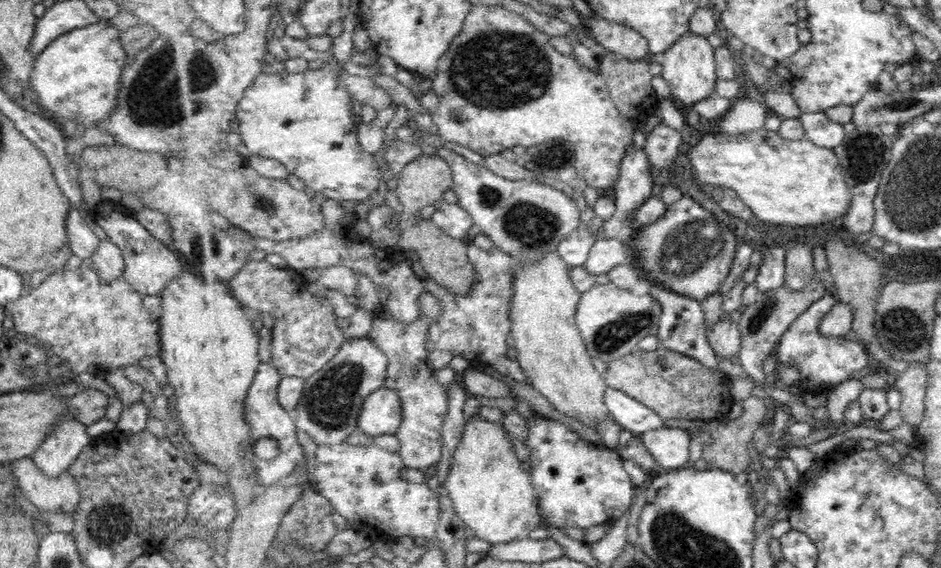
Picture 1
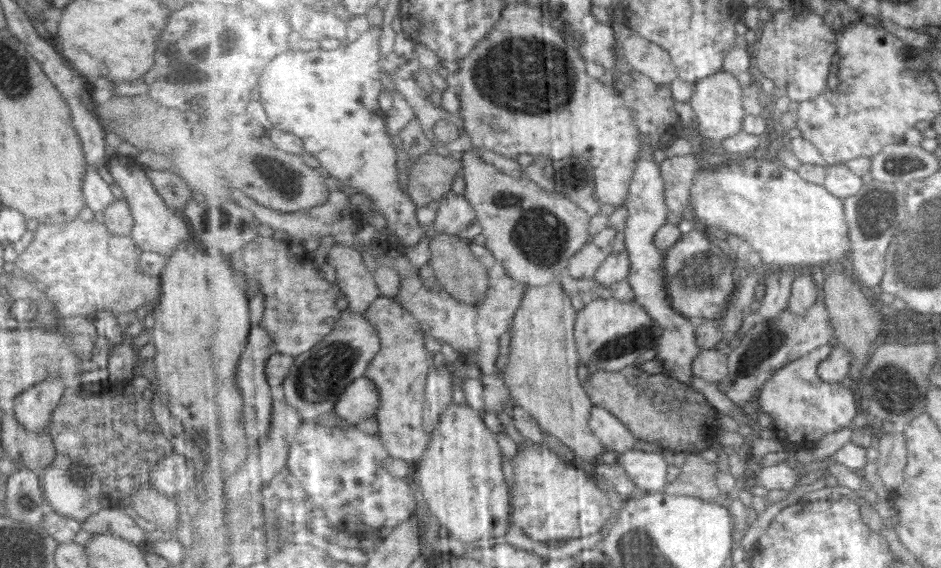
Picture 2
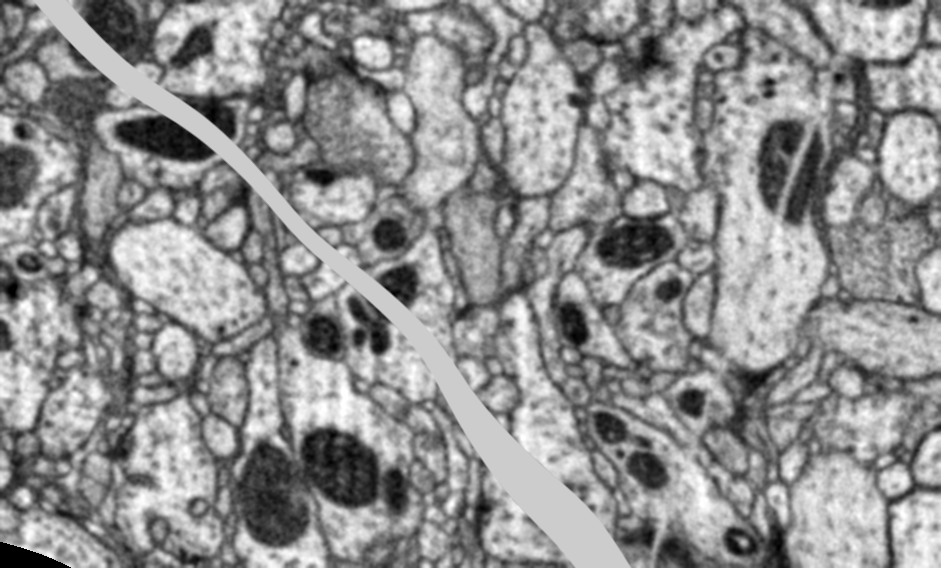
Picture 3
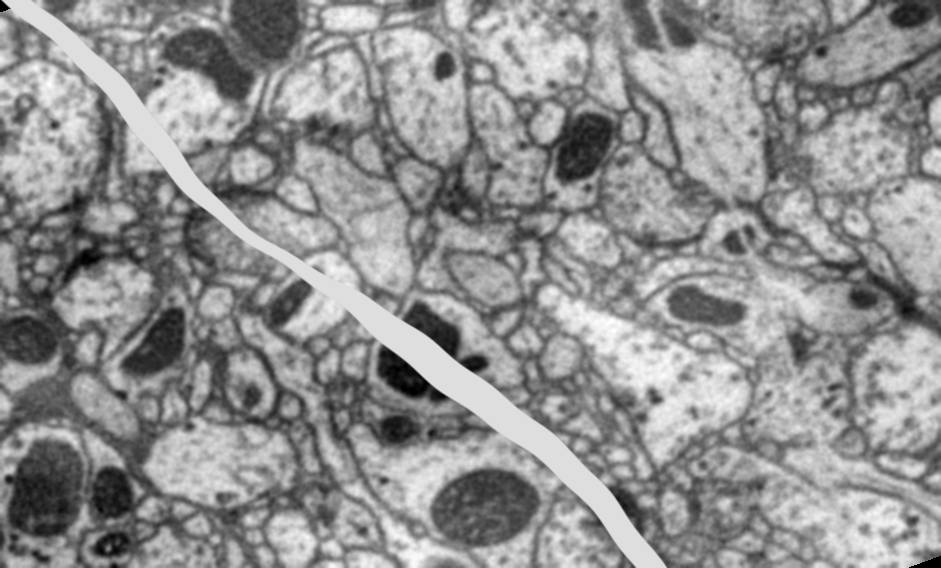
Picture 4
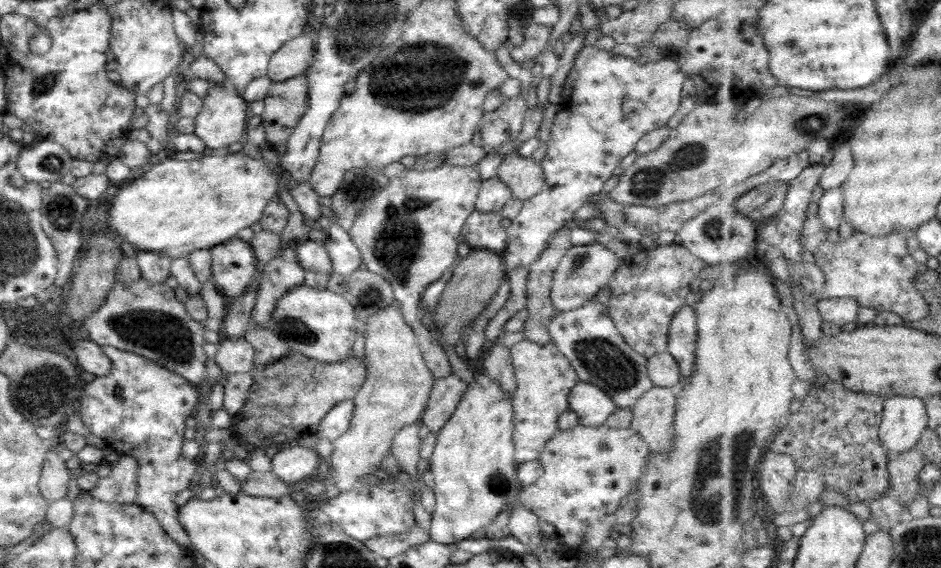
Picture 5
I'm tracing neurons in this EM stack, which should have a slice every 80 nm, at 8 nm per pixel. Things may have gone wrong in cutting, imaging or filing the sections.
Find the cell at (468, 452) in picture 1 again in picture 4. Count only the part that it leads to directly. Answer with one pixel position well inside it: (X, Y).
(425, 83)

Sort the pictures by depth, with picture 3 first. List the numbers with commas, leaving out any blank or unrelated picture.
3, 5, 4, 2, 1

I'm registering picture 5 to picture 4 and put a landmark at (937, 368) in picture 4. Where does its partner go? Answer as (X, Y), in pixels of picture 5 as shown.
(860, 34)

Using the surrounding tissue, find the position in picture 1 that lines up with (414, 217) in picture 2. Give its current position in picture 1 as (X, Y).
(406, 225)

